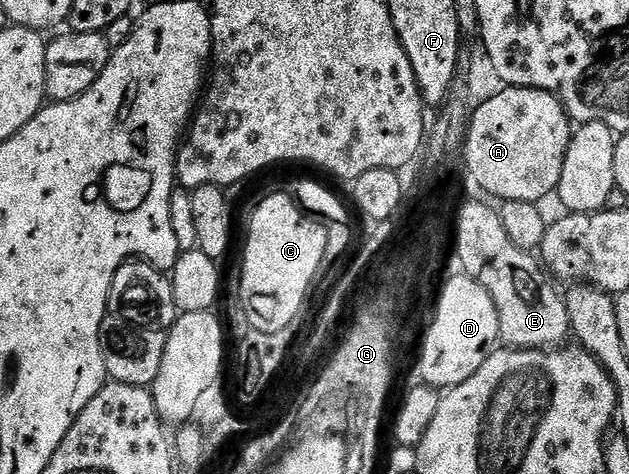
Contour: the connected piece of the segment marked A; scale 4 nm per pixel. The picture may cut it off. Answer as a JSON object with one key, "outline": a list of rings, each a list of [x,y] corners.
{"outline":[[[506,87],[504,93],[491,98],[473,115],[462,154],[463,162],[468,162],[467,174],[475,178],[489,196],[497,195],[497,200],[539,204],[540,199],[555,192],[562,177],[562,161],[566,161],[566,149],[572,140],[573,130],[567,111],[560,104],[560,100],[549,91]]]}

